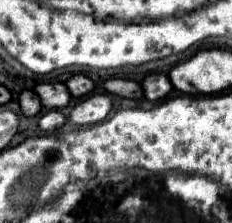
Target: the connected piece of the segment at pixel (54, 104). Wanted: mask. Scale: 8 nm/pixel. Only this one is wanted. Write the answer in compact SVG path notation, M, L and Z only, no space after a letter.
M44 82L44 84L36 84L34 92L40 96L40 102L44 108L48 110L58 110L68 106L70 102L70 92L66 88L66 84L62 82Z

